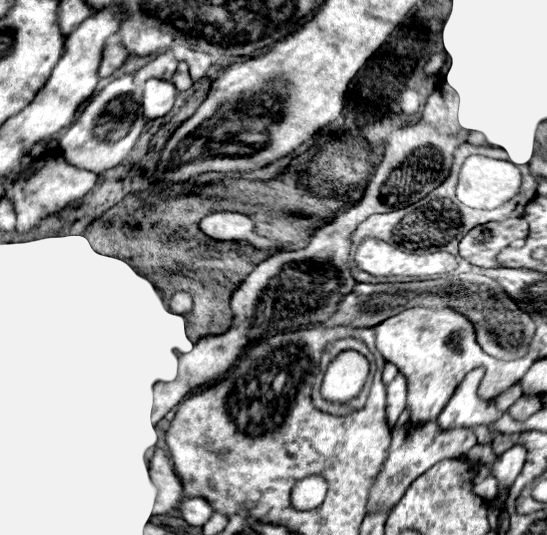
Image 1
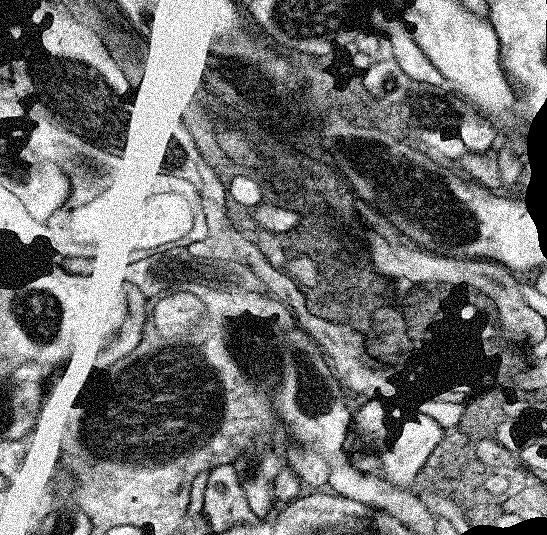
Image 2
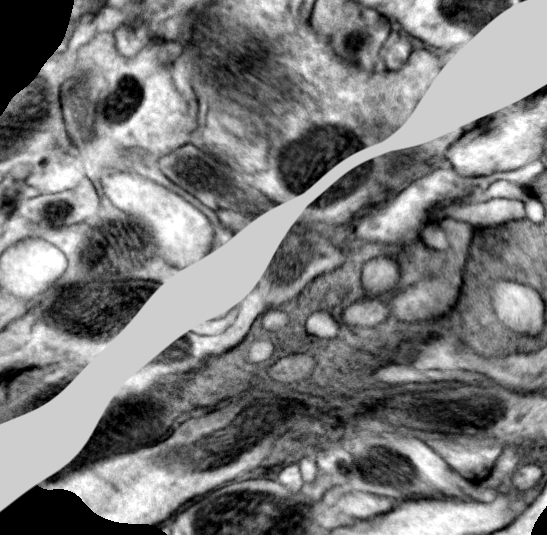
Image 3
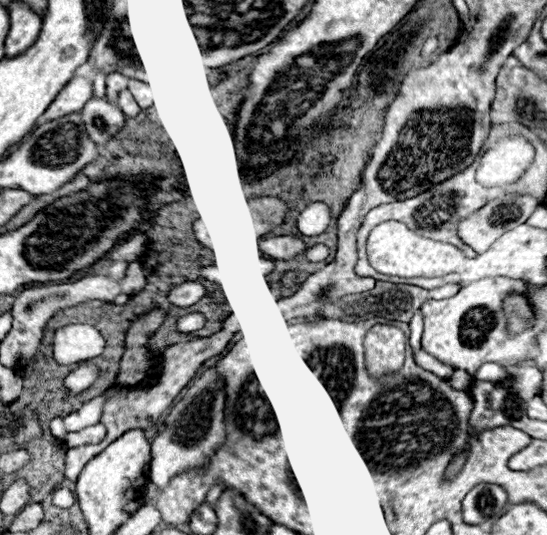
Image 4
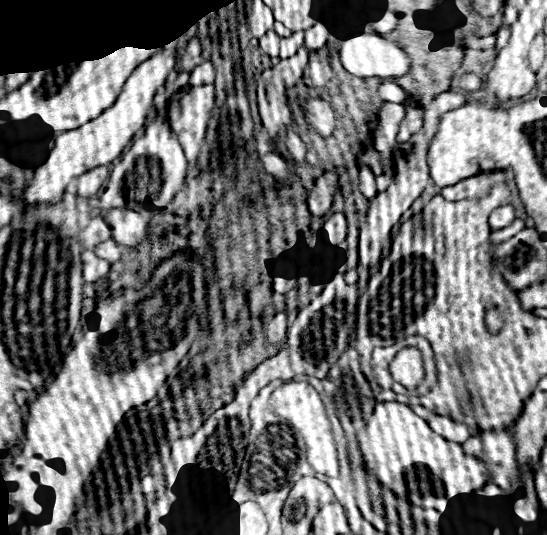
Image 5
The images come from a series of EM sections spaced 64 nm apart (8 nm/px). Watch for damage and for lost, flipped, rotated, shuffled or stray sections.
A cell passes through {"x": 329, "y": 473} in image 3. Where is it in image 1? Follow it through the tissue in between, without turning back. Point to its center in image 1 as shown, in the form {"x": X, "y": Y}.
{"x": 157, "y": 97}

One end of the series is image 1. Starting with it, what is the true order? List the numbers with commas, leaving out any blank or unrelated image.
1, 5, 3, 4, 2

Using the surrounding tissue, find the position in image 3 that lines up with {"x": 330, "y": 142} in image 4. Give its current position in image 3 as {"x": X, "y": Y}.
{"x": 215, "y": 400}

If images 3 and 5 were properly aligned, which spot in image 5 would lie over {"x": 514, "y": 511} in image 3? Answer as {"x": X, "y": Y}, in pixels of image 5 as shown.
{"x": 153, "y": 60}

